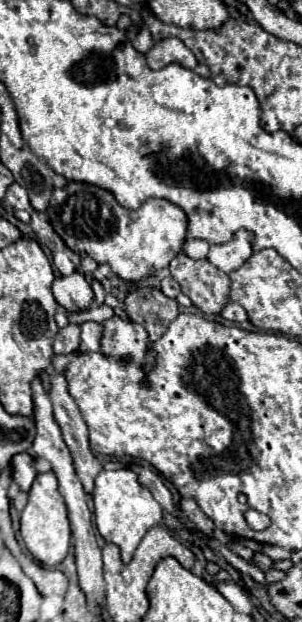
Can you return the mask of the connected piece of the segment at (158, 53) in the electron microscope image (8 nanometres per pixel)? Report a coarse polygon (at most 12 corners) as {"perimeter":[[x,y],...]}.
{"perimeter":[[175,37],[155,43],[147,51],[149,69],[171,63],[197,67],[195,55]]}

